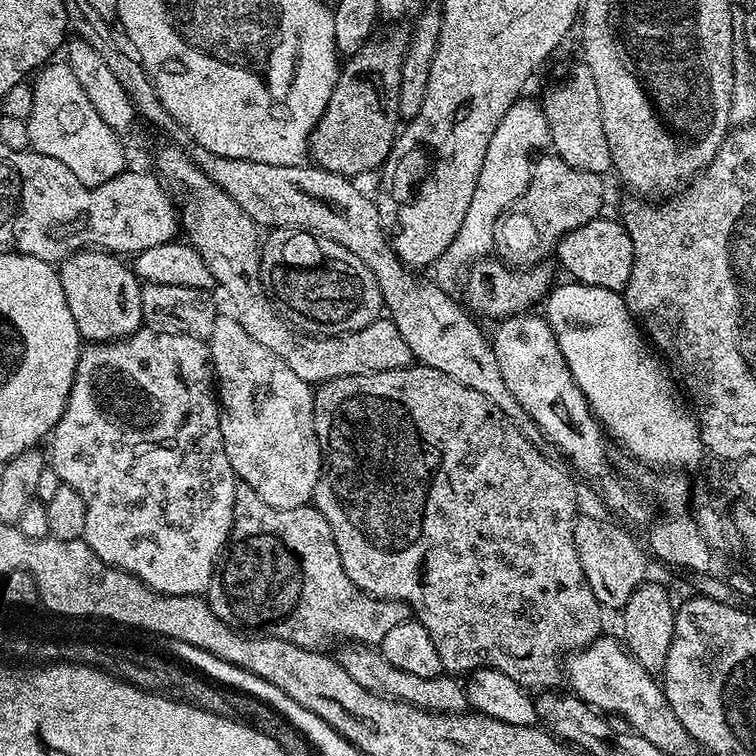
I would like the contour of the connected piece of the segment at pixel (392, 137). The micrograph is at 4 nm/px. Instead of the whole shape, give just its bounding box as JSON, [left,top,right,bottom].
[308,38,405,178]

